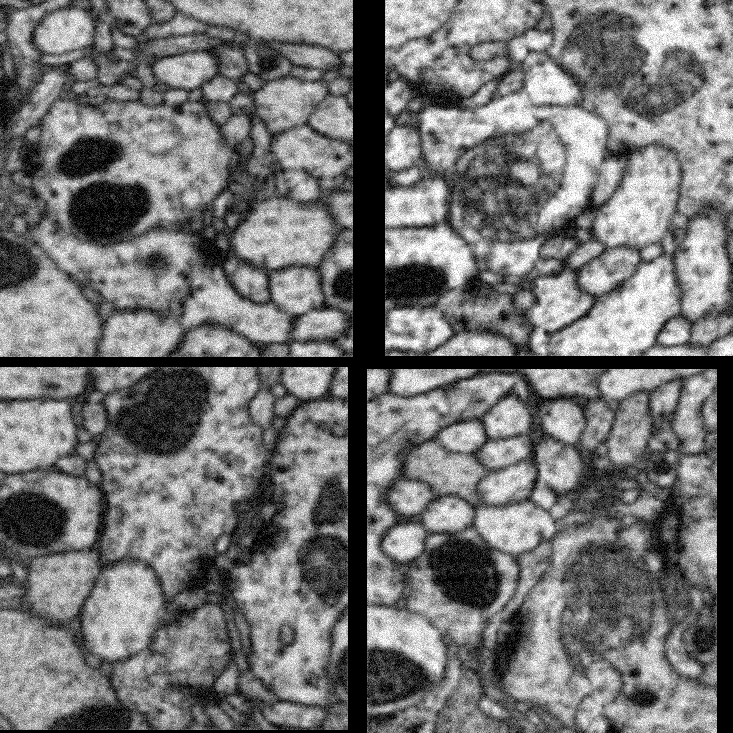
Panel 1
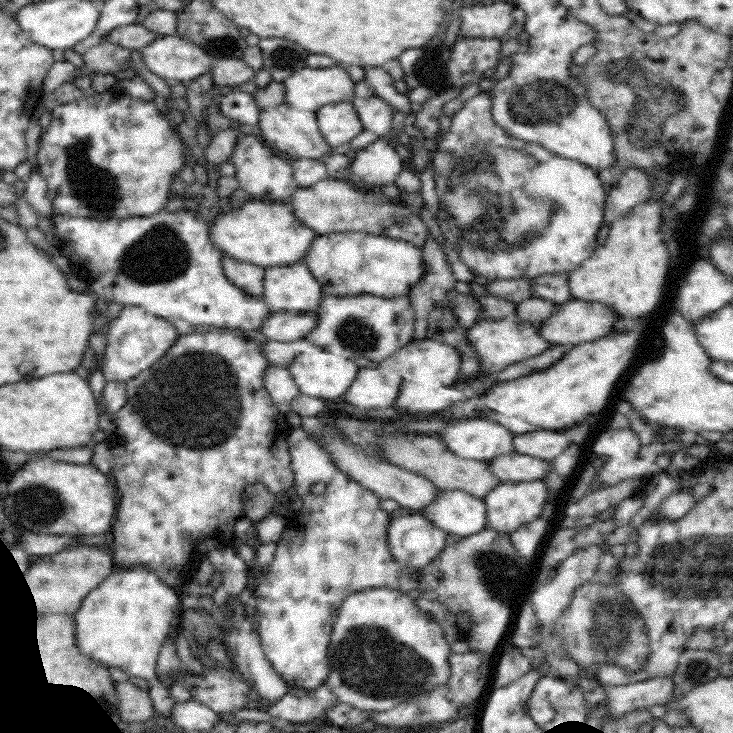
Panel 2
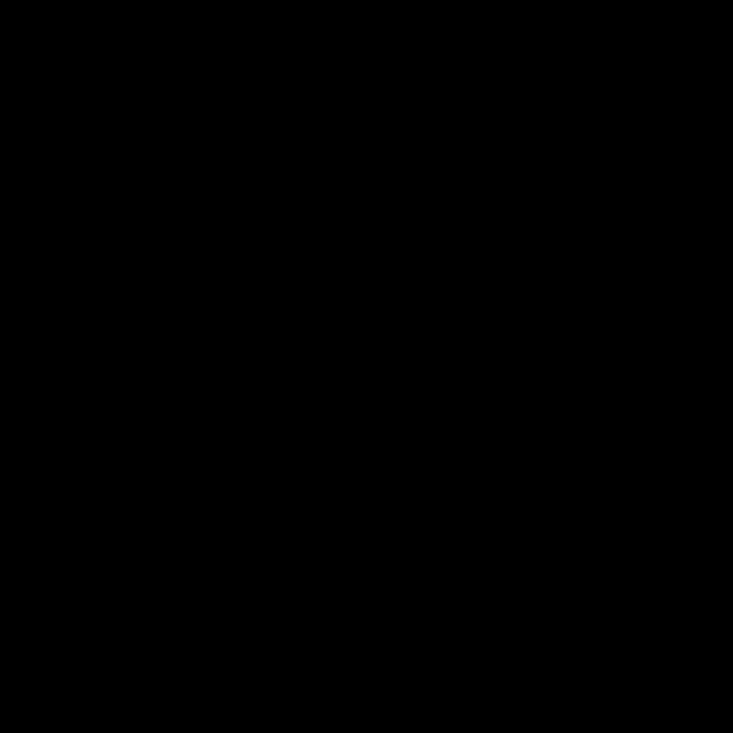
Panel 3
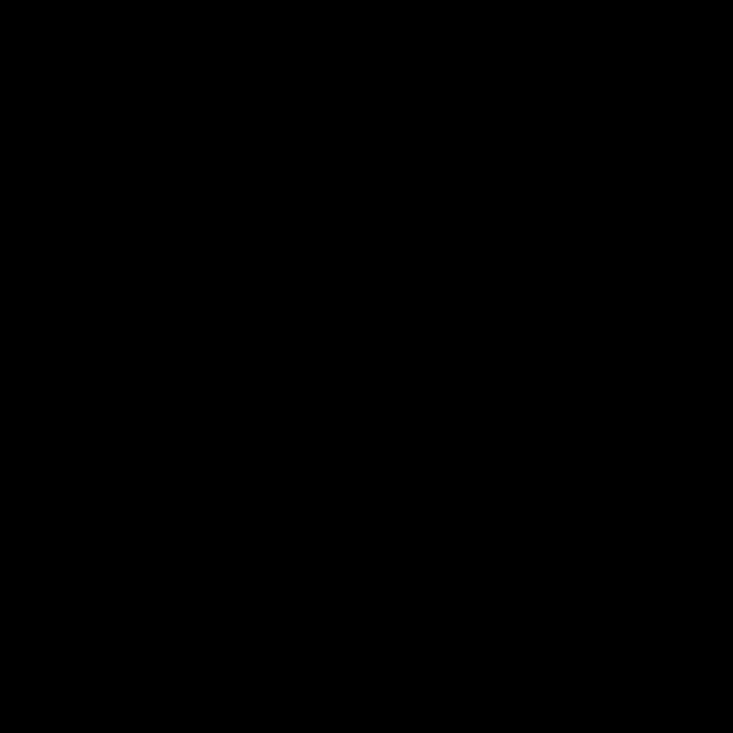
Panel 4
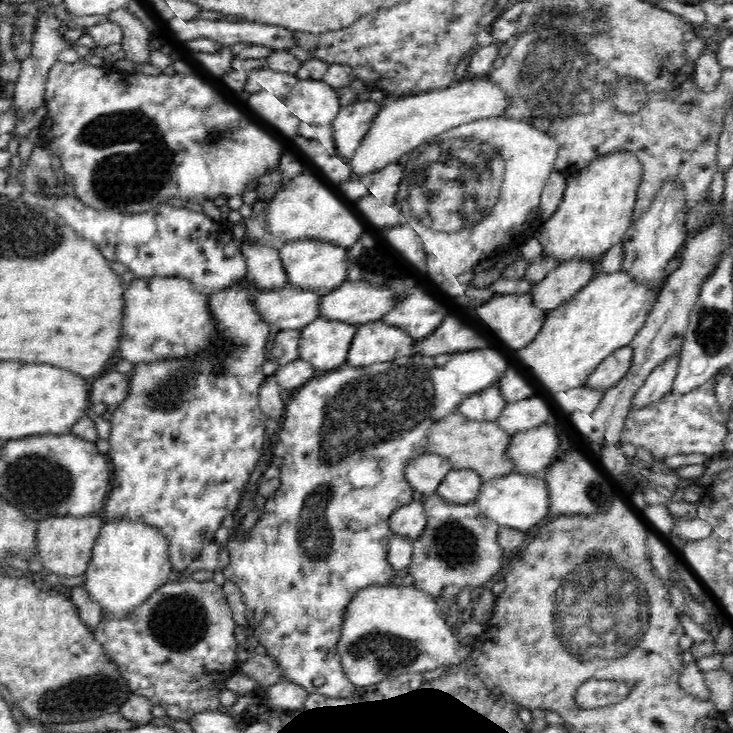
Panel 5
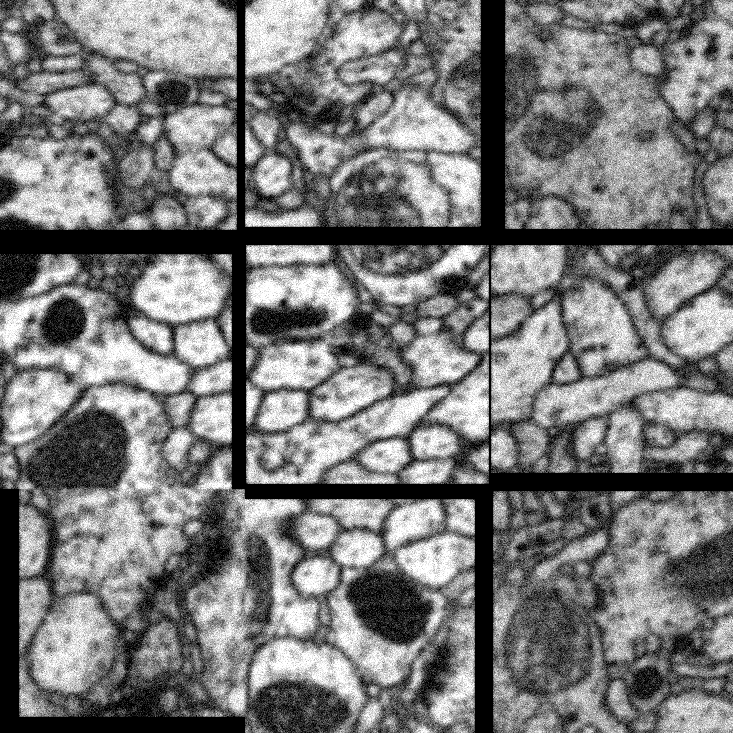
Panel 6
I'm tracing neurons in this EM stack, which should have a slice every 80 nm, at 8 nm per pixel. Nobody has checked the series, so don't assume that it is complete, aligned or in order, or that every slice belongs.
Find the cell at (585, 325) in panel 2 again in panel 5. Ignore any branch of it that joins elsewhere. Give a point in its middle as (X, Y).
(556, 289)

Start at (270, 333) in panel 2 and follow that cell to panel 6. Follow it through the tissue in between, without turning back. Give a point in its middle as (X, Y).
(224, 377)

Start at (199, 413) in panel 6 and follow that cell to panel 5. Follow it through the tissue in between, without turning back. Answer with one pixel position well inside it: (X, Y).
(324, 343)

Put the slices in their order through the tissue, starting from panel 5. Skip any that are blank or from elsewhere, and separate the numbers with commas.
5, 1, 6, 2

